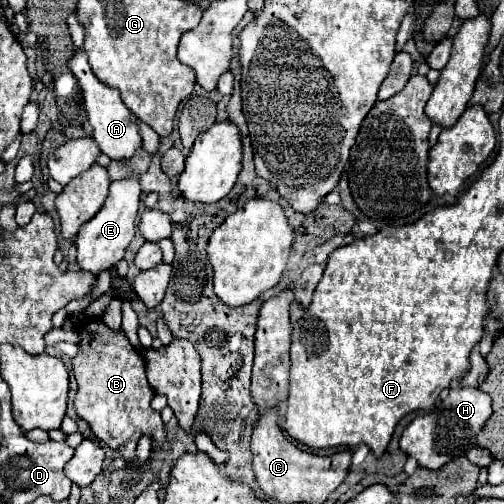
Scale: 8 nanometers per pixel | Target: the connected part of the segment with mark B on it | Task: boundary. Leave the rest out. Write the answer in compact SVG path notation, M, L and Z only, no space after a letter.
M101 320L89 322L81 330L79 354L73 358L73 370L79 384L75 398L77 416L89 422L95 438L109 450L119 450L127 460L135 456L137 442L143 434L155 438L155 450L165 440L165 424L159 412L151 408L153 388L145 376L145 360L129 344L123 332L109 330Z

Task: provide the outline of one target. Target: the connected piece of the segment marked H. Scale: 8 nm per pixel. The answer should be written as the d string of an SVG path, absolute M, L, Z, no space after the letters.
M453 386L443 402L439 402L431 412L417 416L403 430L399 450L405 452L407 456L413 456L421 468L439 470L449 462L449 458L463 456L471 446L477 444L479 428L483 428L489 416L491 416L491 396L487 396L479 388Z

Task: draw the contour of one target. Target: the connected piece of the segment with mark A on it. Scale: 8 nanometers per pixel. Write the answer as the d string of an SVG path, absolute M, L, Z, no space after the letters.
M75 52L75 56L69 60L69 68L73 70L75 78L79 80L79 86L83 88L83 100L85 100L85 110L89 116L89 124L93 126L93 140L99 144L99 150L107 154L115 162L123 162L135 156L135 152L141 148L143 140L137 128L137 118L127 106L123 104L119 90L109 88L103 82L97 80L97 76L91 72L87 64L87 56L83 52Z

